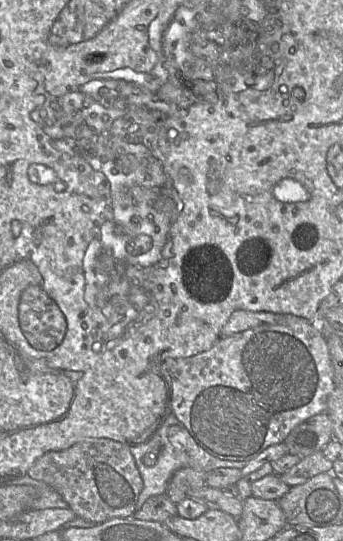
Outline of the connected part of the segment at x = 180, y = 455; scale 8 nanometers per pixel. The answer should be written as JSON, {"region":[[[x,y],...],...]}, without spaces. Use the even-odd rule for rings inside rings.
{"region":[[[172,412],[167,416],[161,427],[148,441],[138,445],[131,445],[130,451],[135,459],[144,484],[136,502],[136,511],[138,511],[143,506],[149,497],[165,494],[168,483],[173,474],[181,468],[190,467],[198,471],[209,472],[216,468],[241,469],[246,466],[247,462],[249,462],[227,461],[213,457],[197,444],[185,426],[176,418]],[[154,446],[160,447],[157,462],[153,466],[146,466],[143,462],[143,456],[151,447]]]}

